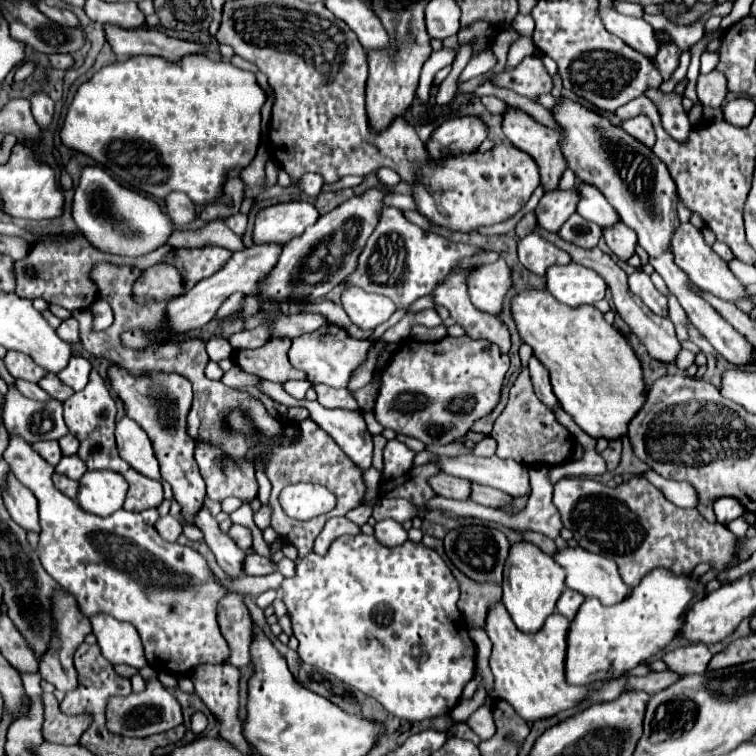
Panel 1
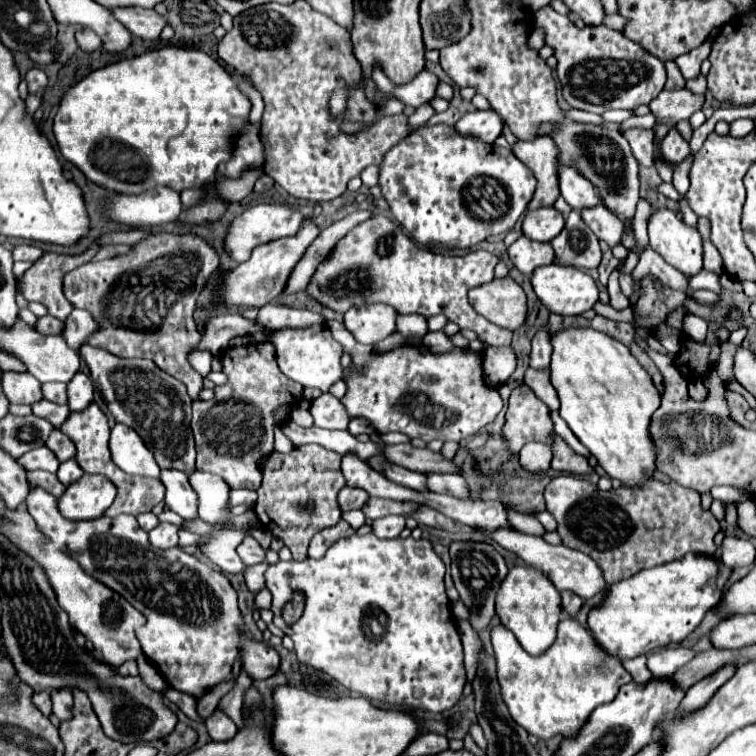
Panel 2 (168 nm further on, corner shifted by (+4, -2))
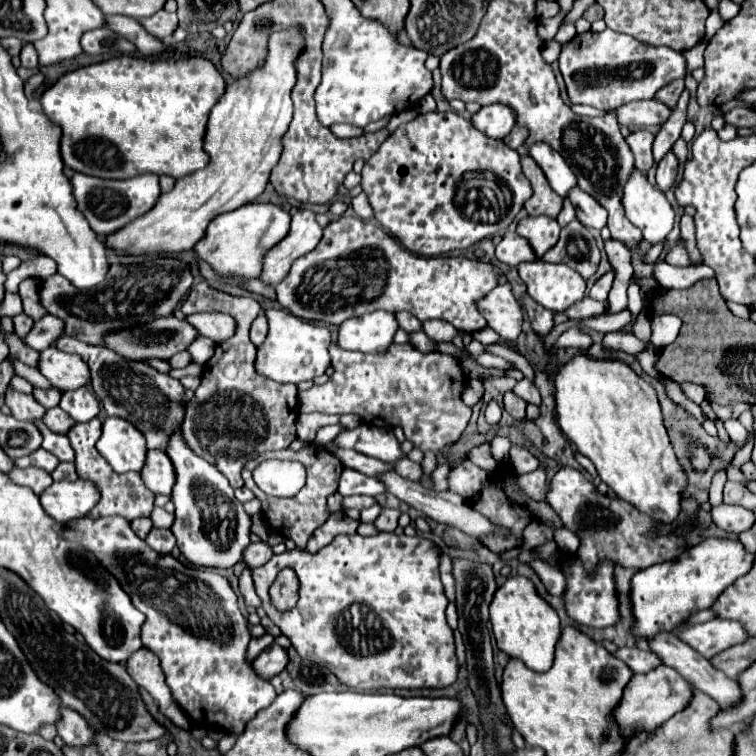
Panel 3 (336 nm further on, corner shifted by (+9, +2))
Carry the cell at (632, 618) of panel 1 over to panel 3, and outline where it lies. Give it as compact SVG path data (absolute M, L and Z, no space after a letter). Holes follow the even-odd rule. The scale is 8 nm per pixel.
M704 538L700 544L692 546L680 558L654 564L646 570L640 570L632 578L632 606L636 616L636 632L646 640L654 638L660 630L672 632L682 620L690 614L710 608L718 594L726 586L734 584L740 576L748 574L754 566L754 554L746 552L744 544L738 538Z

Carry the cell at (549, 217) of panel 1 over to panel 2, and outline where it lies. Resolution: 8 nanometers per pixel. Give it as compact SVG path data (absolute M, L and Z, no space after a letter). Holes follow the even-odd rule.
M553 206L527 210L523 216L523 234L537 242L551 242L565 226L565 216Z

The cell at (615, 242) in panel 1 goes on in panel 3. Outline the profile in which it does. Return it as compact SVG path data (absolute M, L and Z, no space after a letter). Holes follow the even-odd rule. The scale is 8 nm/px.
M574 186L574 190L570 190L570 194L566 196L574 208L576 208L576 218L588 226L588 228L596 228L602 230L606 226L606 210L584 190L580 190L578 186Z

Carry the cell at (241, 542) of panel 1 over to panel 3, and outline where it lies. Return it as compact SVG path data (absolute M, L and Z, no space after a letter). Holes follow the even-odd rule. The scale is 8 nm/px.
M264 542L250 544L250 546L244 550L244 562L246 562L250 568L264 566L270 558L272 558L272 548L270 548L268 544L264 544Z

